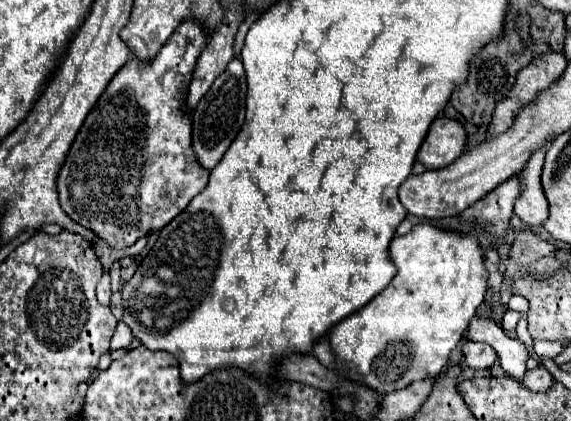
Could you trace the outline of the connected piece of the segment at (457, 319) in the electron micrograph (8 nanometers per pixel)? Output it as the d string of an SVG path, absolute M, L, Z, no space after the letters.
M419 223L407 235L395 237L389 253L395 267L399 267L399 273L391 281L393 289L381 291L363 309L351 313L329 331L329 343L337 355L337 365L343 363L343 369L347 369L345 373L359 375L367 387L379 393L391 393L411 385L413 381L437 377L441 373L451 351L463 339L477 307L485 299L489 277L483 263L483 251L475 235L443 231L431 223Z

